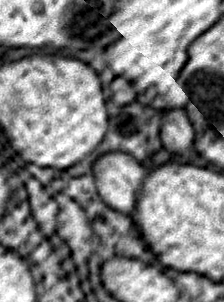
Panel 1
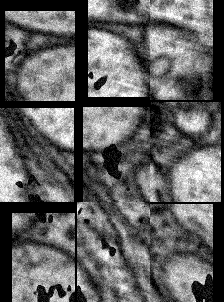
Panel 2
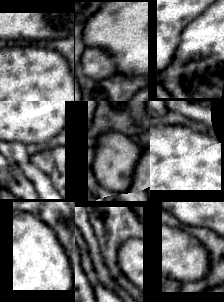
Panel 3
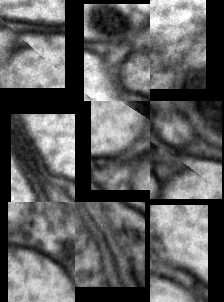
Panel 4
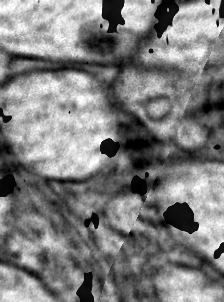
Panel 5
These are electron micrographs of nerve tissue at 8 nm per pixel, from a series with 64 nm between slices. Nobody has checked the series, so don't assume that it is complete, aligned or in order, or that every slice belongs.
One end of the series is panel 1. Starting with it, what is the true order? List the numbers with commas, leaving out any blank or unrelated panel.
1, 3, 4, 5, 2

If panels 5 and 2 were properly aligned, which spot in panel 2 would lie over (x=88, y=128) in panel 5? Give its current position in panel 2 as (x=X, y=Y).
(x=112, y=87)

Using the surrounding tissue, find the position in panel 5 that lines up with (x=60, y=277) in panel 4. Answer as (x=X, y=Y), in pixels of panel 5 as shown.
(x=35, y=290)

